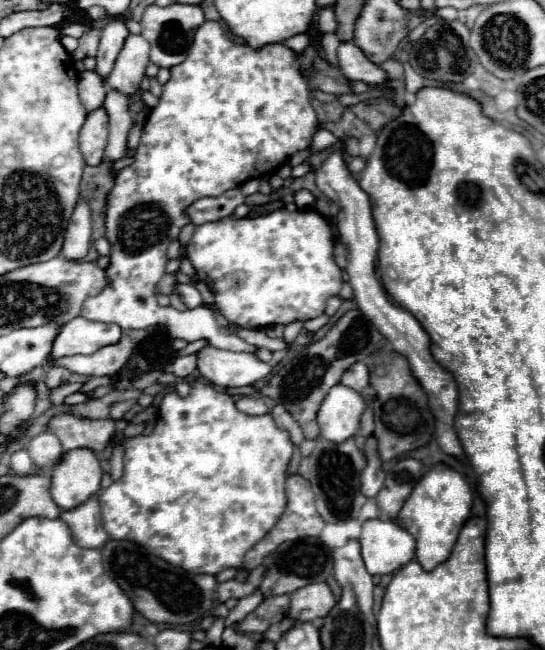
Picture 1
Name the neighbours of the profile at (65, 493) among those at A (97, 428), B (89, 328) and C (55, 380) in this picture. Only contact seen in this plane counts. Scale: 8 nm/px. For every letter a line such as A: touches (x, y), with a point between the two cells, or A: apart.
A: touches (82, 447)
B: apart
C: apart

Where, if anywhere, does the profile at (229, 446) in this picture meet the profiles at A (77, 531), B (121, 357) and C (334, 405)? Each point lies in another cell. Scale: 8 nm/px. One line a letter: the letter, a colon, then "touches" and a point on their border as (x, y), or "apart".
A: touches (101, 518)
B: apart
C: apart

